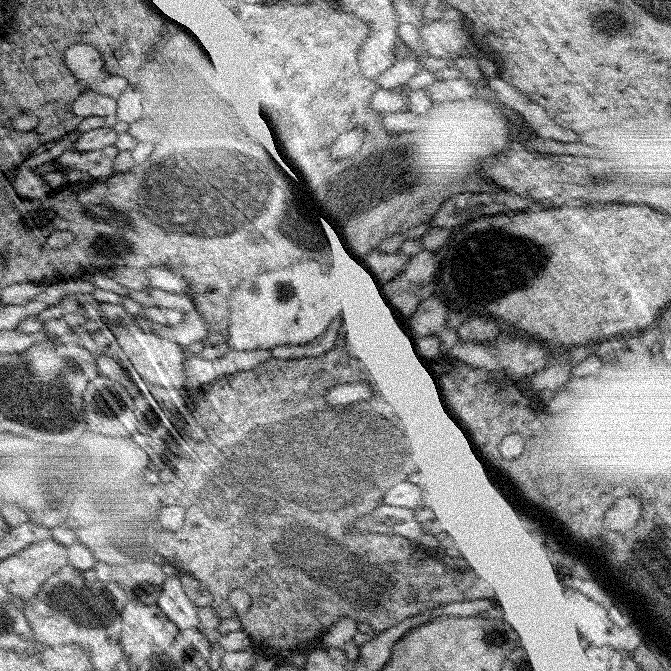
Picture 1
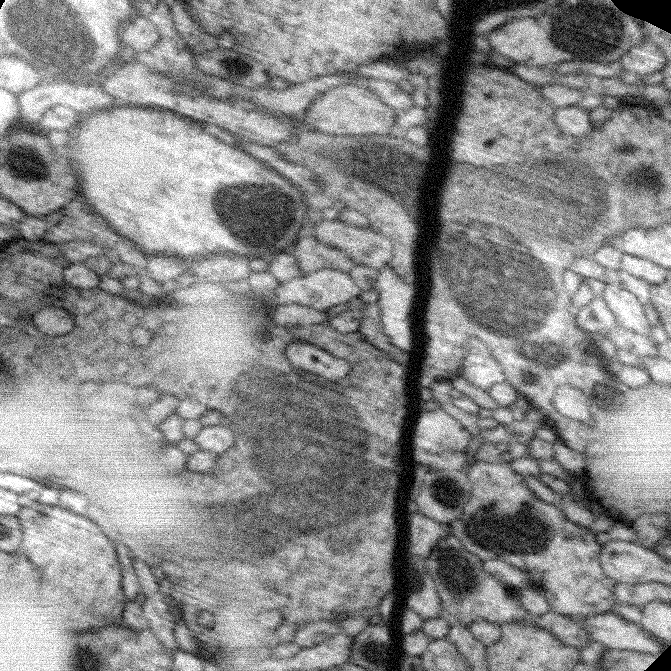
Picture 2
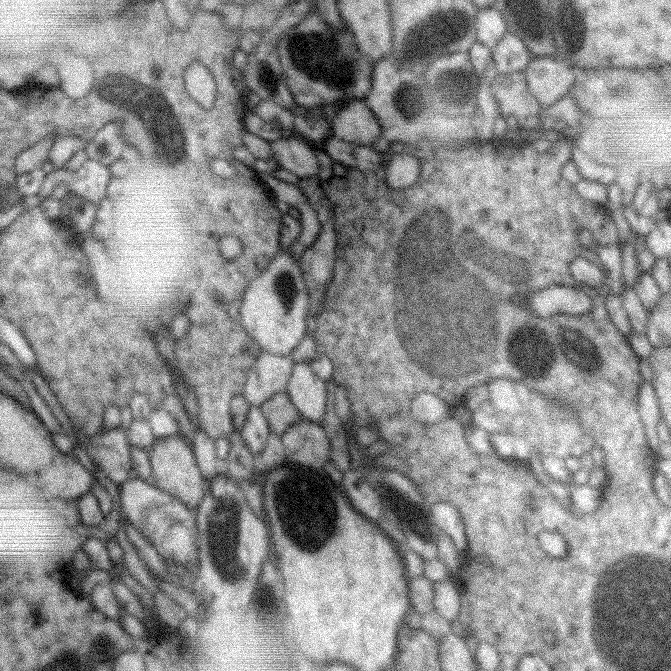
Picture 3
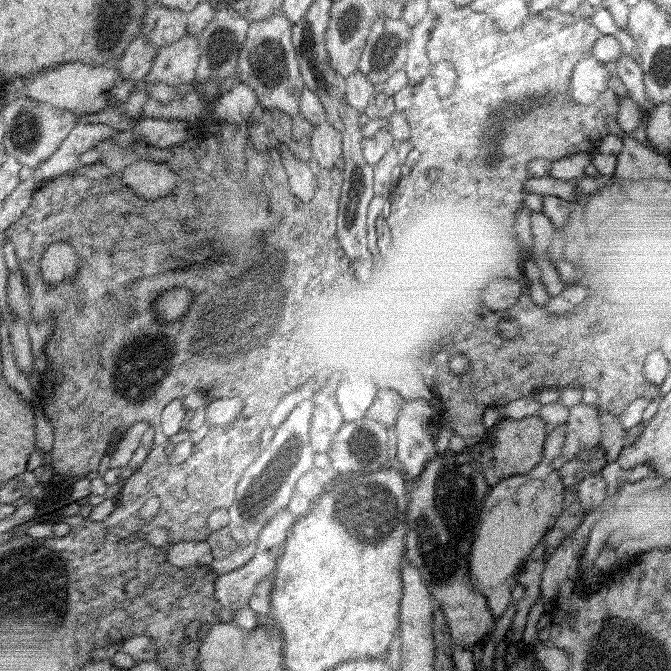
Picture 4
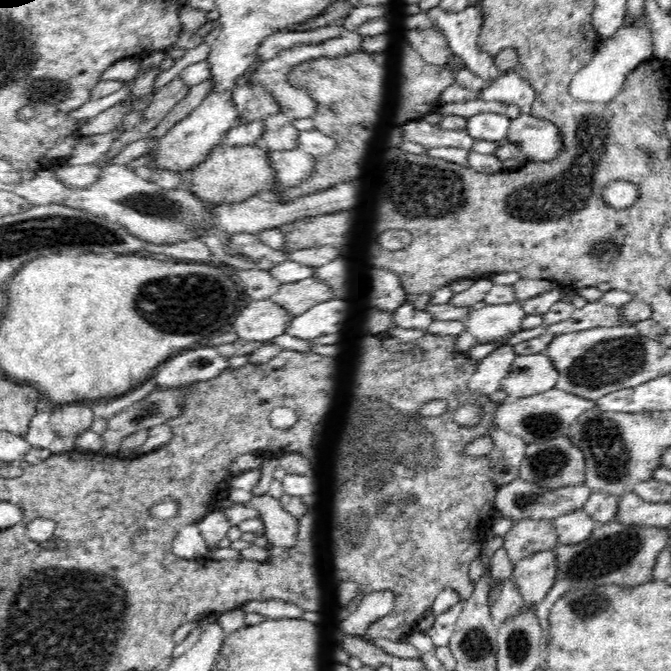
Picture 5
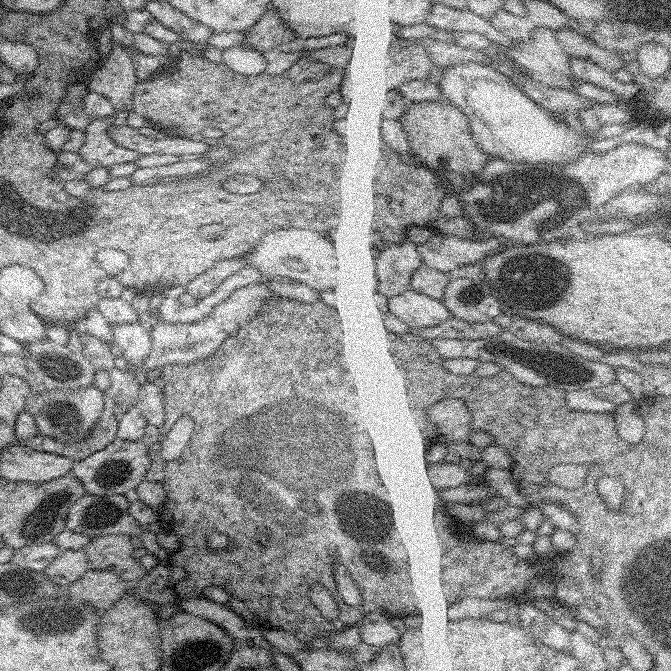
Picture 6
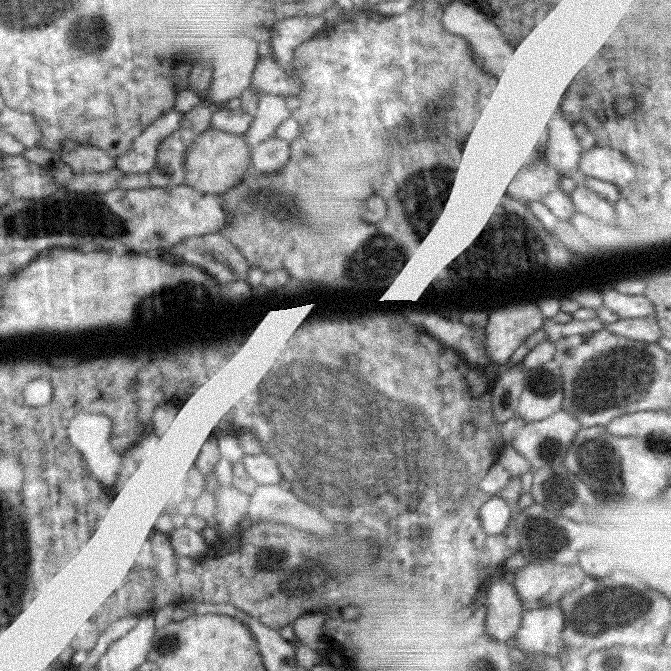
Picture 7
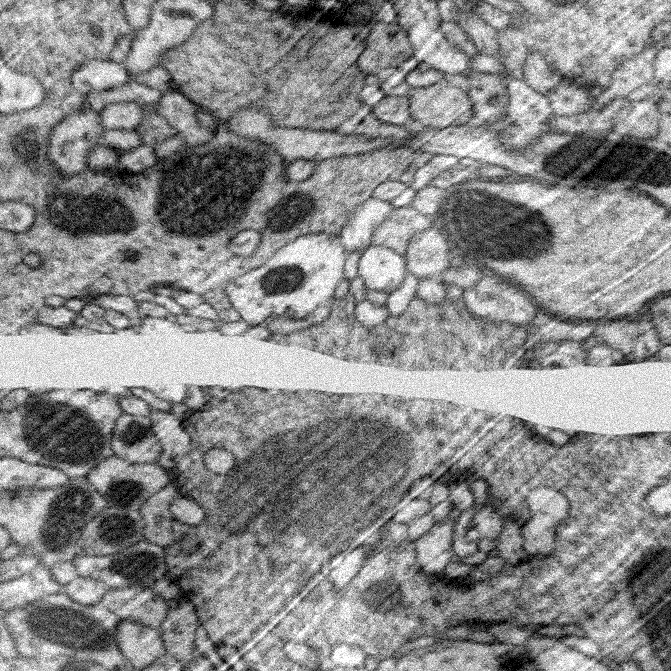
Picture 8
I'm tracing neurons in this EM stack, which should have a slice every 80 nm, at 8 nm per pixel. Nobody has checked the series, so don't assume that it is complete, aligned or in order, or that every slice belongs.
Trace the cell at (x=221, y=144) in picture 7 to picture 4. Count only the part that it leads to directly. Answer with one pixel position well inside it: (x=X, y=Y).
(x=512, y=448)

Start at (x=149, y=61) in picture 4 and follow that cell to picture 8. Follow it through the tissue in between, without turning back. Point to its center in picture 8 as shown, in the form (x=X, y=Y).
(x=143, y=647)

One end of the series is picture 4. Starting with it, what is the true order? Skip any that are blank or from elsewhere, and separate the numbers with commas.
4, 6, 3, 5, 8, 7, 1, 2

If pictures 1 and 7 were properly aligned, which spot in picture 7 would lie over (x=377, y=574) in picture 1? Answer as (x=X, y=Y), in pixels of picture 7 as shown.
(x=280, y=571)

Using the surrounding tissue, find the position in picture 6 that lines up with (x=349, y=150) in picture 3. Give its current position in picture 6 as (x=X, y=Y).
(x=149, y=407)

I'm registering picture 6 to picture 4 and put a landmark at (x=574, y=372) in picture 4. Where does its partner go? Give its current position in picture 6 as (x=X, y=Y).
(x=311, y=121)

